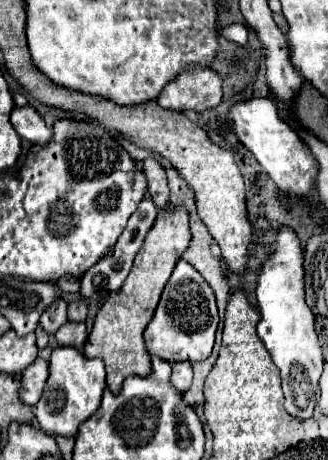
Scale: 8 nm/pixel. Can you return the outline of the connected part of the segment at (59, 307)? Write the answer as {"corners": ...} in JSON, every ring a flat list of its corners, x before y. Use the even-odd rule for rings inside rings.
{"corners":[[58,300,58,304,54,304,54,306,50,306,46,312,44,312,44,316,40,318,40,326,42,326,42,330,46,332,46,334,56,334,56,330,62,326,62,324,66,324,68,322,68,318,66,318,66,300]]}

